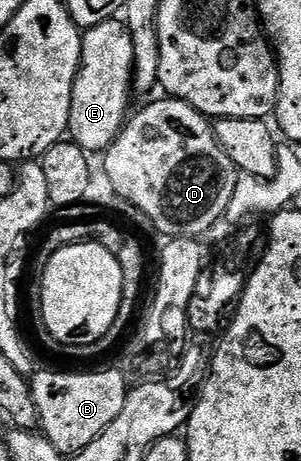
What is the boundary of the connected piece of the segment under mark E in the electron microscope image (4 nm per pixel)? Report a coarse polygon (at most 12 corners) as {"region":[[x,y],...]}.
{"region":[[85,29],[69,139],[105,153],[128,119],[132,38]]}

